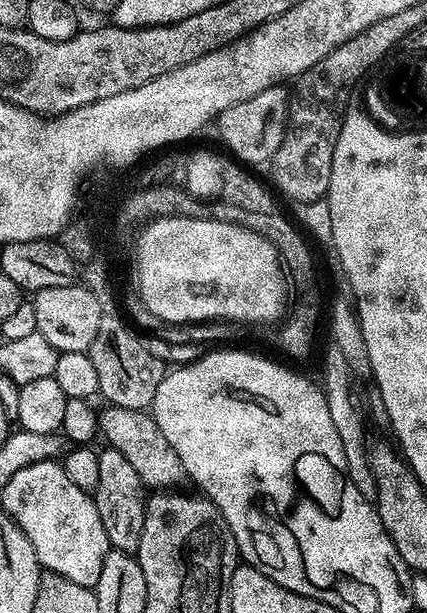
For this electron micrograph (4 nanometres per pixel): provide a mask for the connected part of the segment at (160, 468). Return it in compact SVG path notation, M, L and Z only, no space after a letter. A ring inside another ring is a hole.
M105 404L99 410L101 438L105 437L107 444L113 449L122 451L126 455L126 460L134 466L134 471L138 471L138 479L145 486L170 487L179 477L185 476L182 463L170 447L166 435L158 427L158 423L152 418L151 412L143 409L131 409L130 407L118 407L117 405ZM104 408L104 409L103 409Z

